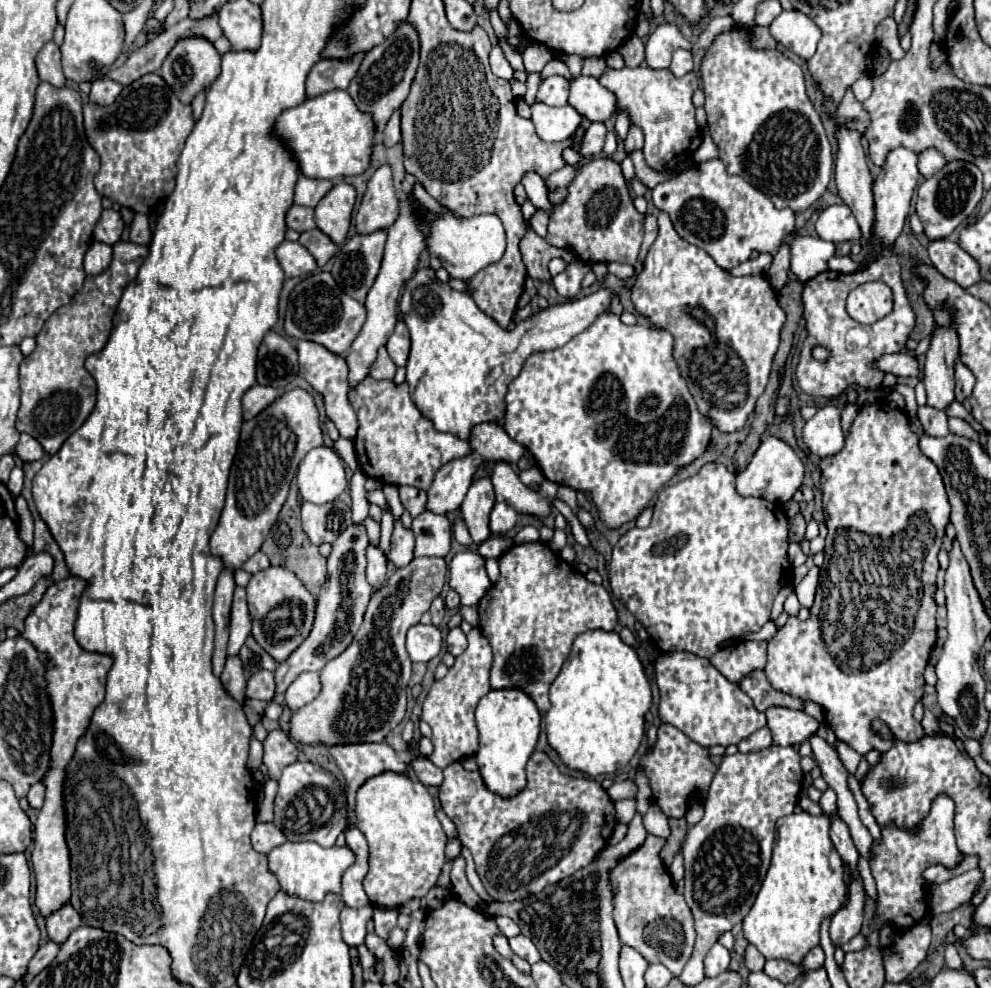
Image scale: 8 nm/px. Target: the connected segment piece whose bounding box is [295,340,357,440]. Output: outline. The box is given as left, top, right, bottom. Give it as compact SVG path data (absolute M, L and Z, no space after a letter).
M297 340L295 342L295 348L297 348L297 356L299 356L299 374L319 394L323 394L325 408L327 408L327 416L337 426L339 434L343 438L353 440L355 434L357 434L357 416L355 416L355 410L351 408L351 404L347 400L349 384L347 384L347 364L345 364L343 356L337 356L337 354L329 352L327 348L323 348L321 344L315 344L315 342L309 342L309 340Z

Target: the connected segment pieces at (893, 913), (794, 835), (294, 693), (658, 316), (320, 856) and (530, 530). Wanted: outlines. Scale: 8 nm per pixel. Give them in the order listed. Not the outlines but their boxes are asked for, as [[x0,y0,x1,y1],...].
[[869,794,965,932],[743,812,845,962],[285,672,321,712],[631,212,785,432],[267,842,355,902],[515,526,539,544]]

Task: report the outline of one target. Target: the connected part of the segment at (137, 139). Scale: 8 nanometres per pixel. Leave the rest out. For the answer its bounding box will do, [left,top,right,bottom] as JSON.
[83,72,195,214]

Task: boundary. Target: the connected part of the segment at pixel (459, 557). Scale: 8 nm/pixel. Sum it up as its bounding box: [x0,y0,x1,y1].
[449,550,491,606]

